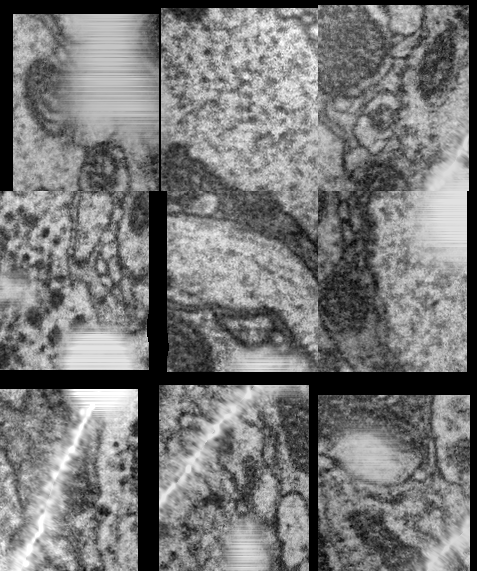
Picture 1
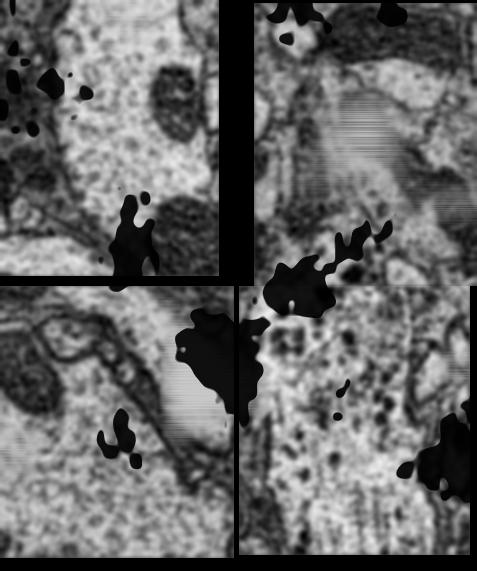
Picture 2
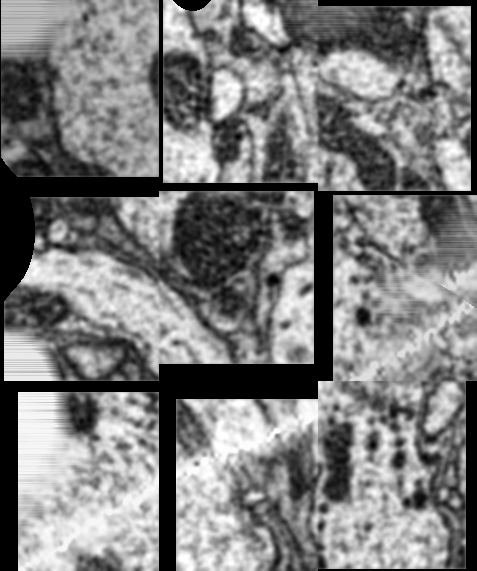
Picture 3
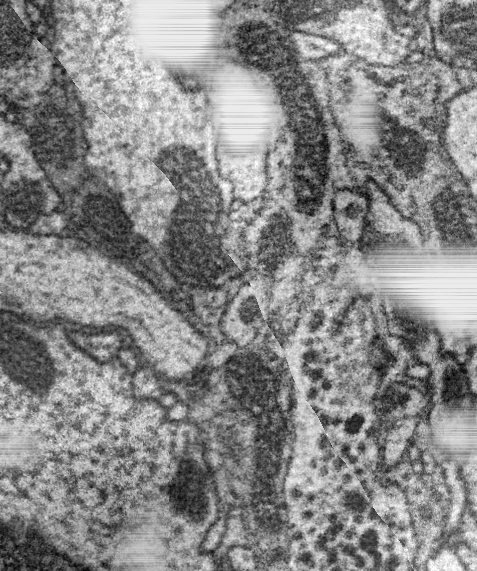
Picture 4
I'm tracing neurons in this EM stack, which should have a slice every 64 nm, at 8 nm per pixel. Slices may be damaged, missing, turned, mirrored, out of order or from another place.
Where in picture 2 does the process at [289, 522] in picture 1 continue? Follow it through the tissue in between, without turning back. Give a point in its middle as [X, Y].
[459, 344]

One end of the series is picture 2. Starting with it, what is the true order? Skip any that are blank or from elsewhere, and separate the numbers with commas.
2, 3, 1, 4

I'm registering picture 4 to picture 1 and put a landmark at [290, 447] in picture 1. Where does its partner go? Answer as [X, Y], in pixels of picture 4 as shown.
[442, 243]

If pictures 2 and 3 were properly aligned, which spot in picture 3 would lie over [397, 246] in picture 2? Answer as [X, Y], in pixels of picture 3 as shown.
[378, 239]

